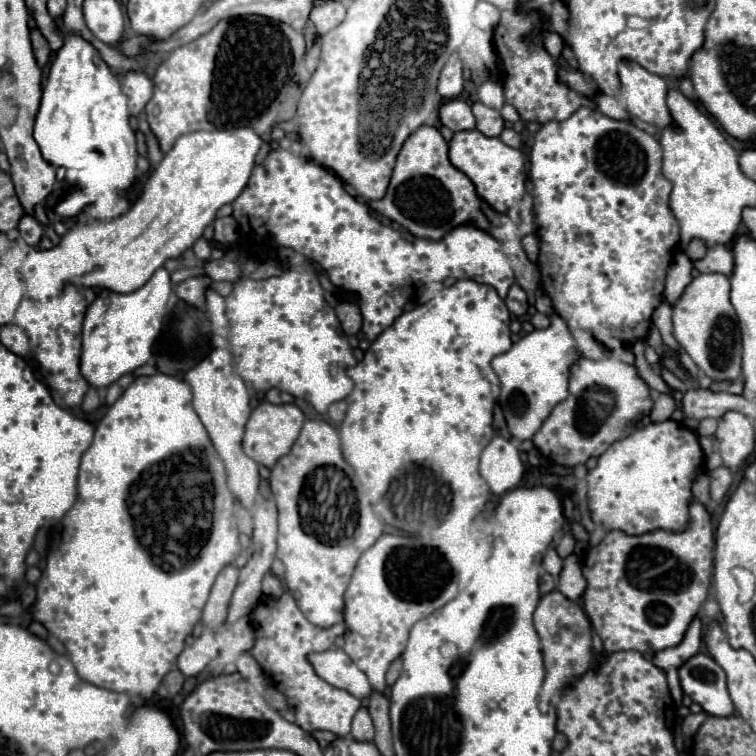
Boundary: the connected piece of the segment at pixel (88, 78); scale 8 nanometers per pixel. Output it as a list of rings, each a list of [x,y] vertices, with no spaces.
[[[64,34],[64,44],[56,52],[54,62],[50,66],[40,110],[36,116],[34,138],[42,150],[44,160],[48,160],[50,164],[64,168],[78,168],[78,170],[84,168],[88,172],[94,172],[94,176],[98,176],[112,190],[124,192],[136,180],[138,152],[136,152],[136,136],[130,126],[130,114],[126,106],[128,98],[124,96],[118,84],[120,84],[118,76],[108,68],[108,64],[102,60],[98,50],[88,40],[84,40],[80,34]]]

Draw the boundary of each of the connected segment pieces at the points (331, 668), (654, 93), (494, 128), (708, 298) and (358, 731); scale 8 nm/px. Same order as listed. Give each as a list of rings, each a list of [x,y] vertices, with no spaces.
[[[340,648],[312,654],[310,662],[320,678],[324,678],[328,684],[332,684],[340,690],[350,692],[358,700],[370,698],[370,694],[374,692],[366,674]]]
[[[628,60],[618,64],[618,74],[622,84],[622,96],[632,116],[658,128],[674,124],[674,118],[666,106],[668,82],[662,76],[656,76],[636,62]]]
[[[476,102],[472,106],[472,112],[476,116],[476,130],[478,132],[482,132],[484,136],[490,136],[490,138],[500,136],[502,128],[504,128],[504,120],[498,110],[492,110],[492,108]]]
[[[724,274],[696,276],[674,304],[674,336],[696,366],[714,382],[738,382],[742,376],[742,336],[736,312],[730,304],[730,280]]]
[[[360,708],[360,712],[352,720],[352,738],[358,742],[372,742],[374,740],[374,724],[368,716],[366,708]]]

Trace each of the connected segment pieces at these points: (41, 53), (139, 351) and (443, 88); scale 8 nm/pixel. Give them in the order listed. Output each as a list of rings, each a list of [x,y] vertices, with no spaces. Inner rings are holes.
[[[38,28],[32,30],[30,42],[32,42],[32,50],[34,50],[34,58],[36,58],[38,66],[44,66],[48,62],[48,58],[50,58],[50,46],[44,40],[44,36],[38,32]]]
[[[160,268],[154,276],[132,294],[116,294],[104,290],[88,308],[82,330],[80,372],[94,388],[108,388],[120,376],[144,366],[152,356],[152,344],[162,328],[164,310],[172,292],[170,274]],[[136,304],[136,312],[134,312]]]
[[[452,54],[446,62],[446,66],[440,72],[440,82],[438,82],[438,94],[446,100],[458,98],[464,86],[464,78],[462,78],[462,62],[458,58],[458,54]]]

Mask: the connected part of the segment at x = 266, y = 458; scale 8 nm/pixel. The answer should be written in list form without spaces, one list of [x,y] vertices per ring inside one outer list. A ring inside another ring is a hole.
[[[262,402],[260,406],[256,406],[256,410],[252,412],[252,416],[246,424],[242,448],[258,464],[264,464],[266,468],[272,468],[276,464],[276,460],[280,456],[284,456],[284,452],[288,452],[288,448],[292,448],[296,436],[300,434],[300,428],[302,428],[304,420],[306,418],[296,404],[278,404],[276,406],[276,404],[270,404],[270,402]]]

